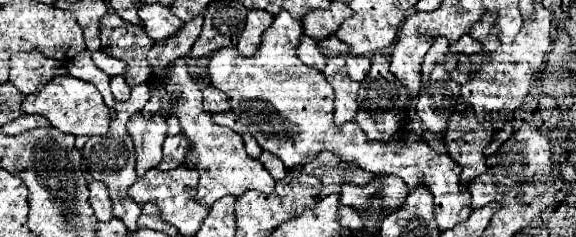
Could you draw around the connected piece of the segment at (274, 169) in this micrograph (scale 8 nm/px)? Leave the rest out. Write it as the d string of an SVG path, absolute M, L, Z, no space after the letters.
M263 152L259 160L261 160L261 164L265 166L265 170L267 170L275 180L281 180L281 178L287 174L285 164L281 164L281 160L277 160L277 156L273 156L273 154L269 154L269 152Z

